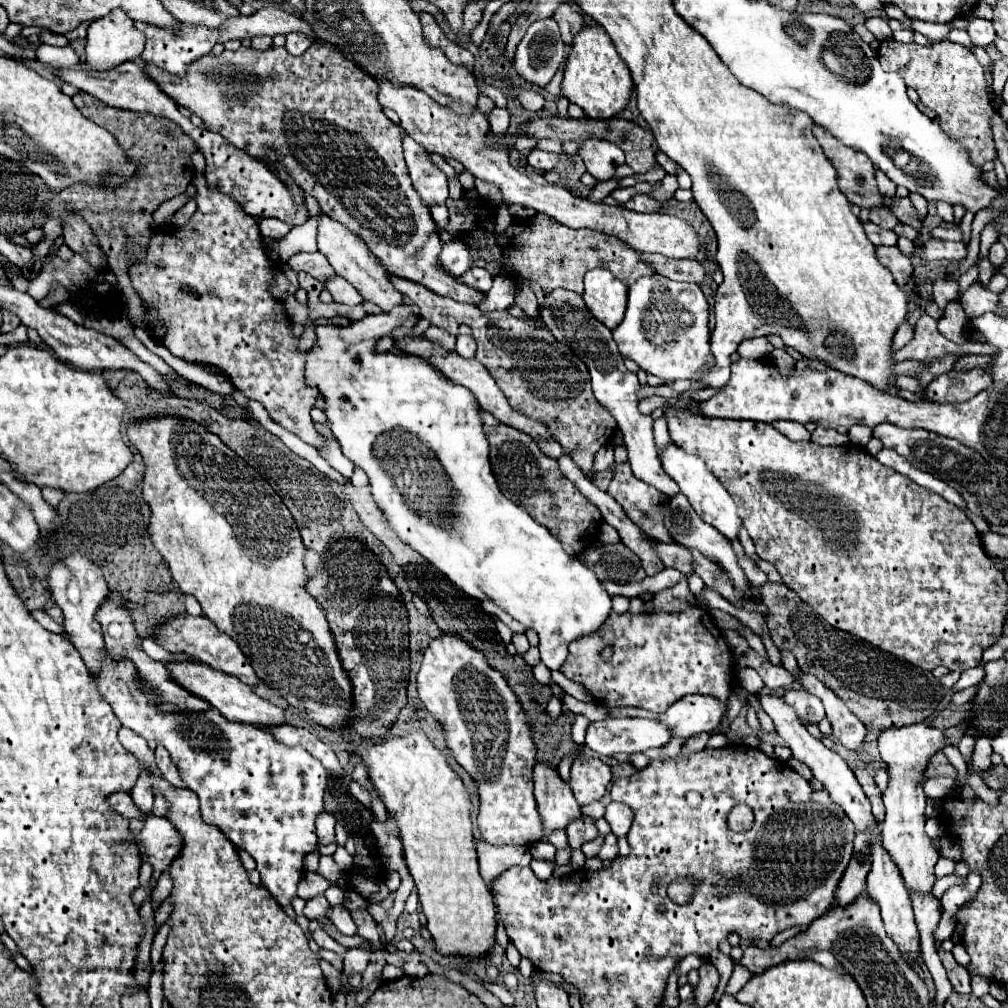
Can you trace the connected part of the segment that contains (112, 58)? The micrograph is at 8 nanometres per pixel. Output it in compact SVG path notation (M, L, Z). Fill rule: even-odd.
M115 8L111 14L95 20L87 30L87 66L113 68L141 56L145 36L133 26L133 20Z

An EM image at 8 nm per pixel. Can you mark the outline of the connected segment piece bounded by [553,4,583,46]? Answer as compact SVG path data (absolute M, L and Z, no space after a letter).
M559 6L559 10L555 12L555 22L559 24L561 28L561 34L563 34L563 42L565 44L573 44L573 38L575 38L575 32L579 32L583 28L583 18L579 12L575 12L571 6Z

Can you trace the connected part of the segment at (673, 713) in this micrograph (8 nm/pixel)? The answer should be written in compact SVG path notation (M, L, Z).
M685 696L661 714L661 722L683 742L699 732L711 732L721 726L727 716L727 704L715 696Z

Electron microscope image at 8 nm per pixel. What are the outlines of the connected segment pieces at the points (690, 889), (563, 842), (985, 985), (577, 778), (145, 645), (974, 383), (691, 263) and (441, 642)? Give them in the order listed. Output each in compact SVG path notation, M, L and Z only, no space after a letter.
M681 878L669 884L667 888L667 896L675 902L675 904L689 904L691 898L695 894L695 880L693 878Z
M561 828L557 832L551 832L547 838L547 842L555 846L555 848L567 848L569 844L567 844L567 832L565 832L565 828Z
M972 976L971 977L972 993L977 997L983 996L983 994L989 993L990 983L983 977Z
M581 754L571 766L569 786L581 806L601 800L611 782L611 770L599 758Z
M141 638L139 640L139 646L141 646L141 650L147 654L147 656L151 656L153 660L159 660L159 662L171 662L171 660L177 660L179 656L173 656L173 654L169 654L167 650L163 650L157 642L153 642L151 638Z
M973 368L965 372L949 372L941 374L937 380L933 380L927 386L927 398L937 404L947 402L965 402L971 400L971 396L977 396L993 382L991 374L987 374L983 368Z
M643 254L643 260L653 268L657 268L661 276L667 276L671 280L701 284L705 276L703 264L695 260L667 260L665 256L659 256L659 254Z
M441 634L431 640L425 650L419 674L417 674L417 692L425 708L433 714L433 718L441 724L445 732L445 744L459 766L477 782L479 794L479 832L485 842L493 846L529 846L541 841L545 836L545 828L533 798L533 780L531 772L535 766L535 738L531 736L531 724L527 720L525 710L521 708L519 698L507 686L507 680L499 676L495 668L491 668L483 656L483 652L475 650L469 642L459 638L457 634Z

